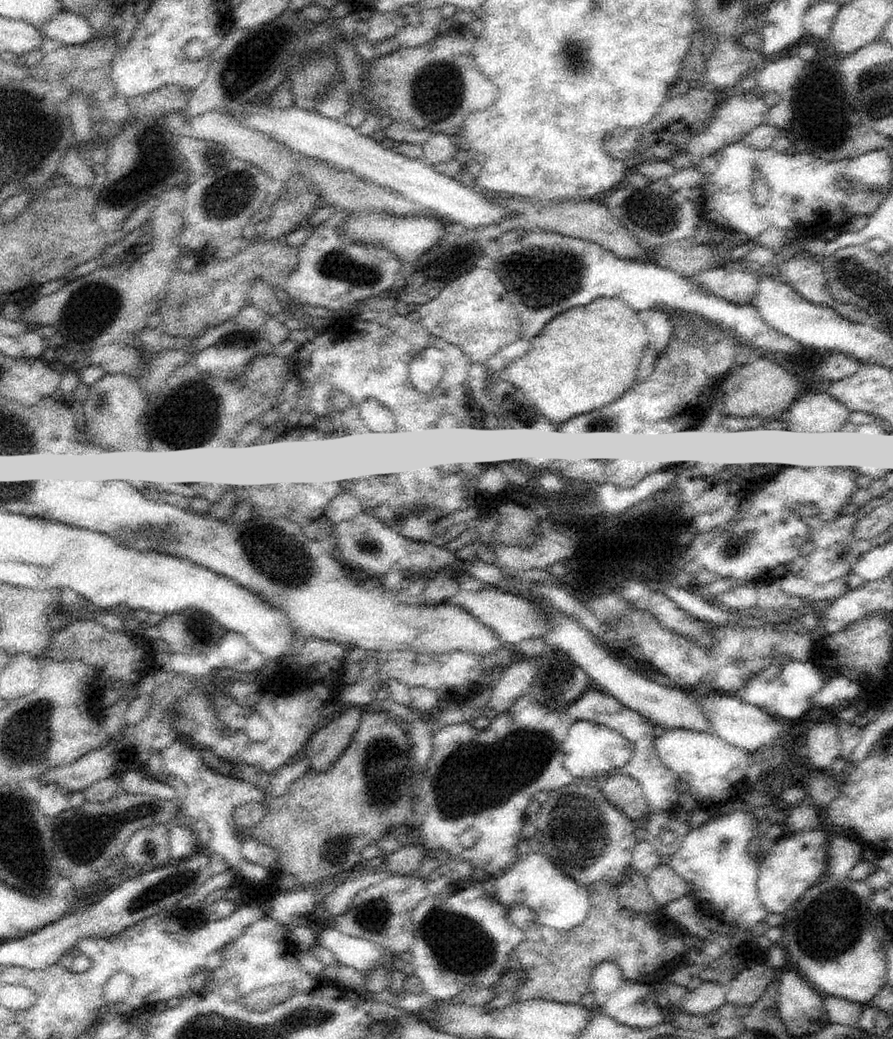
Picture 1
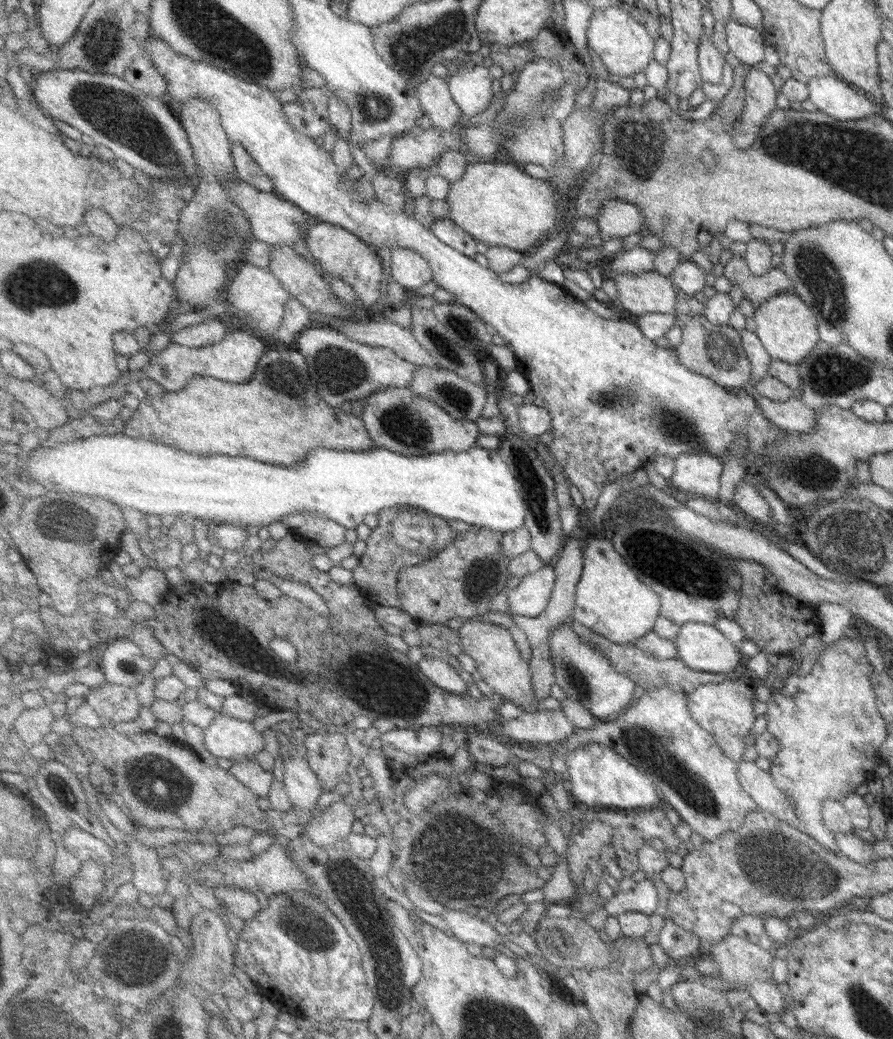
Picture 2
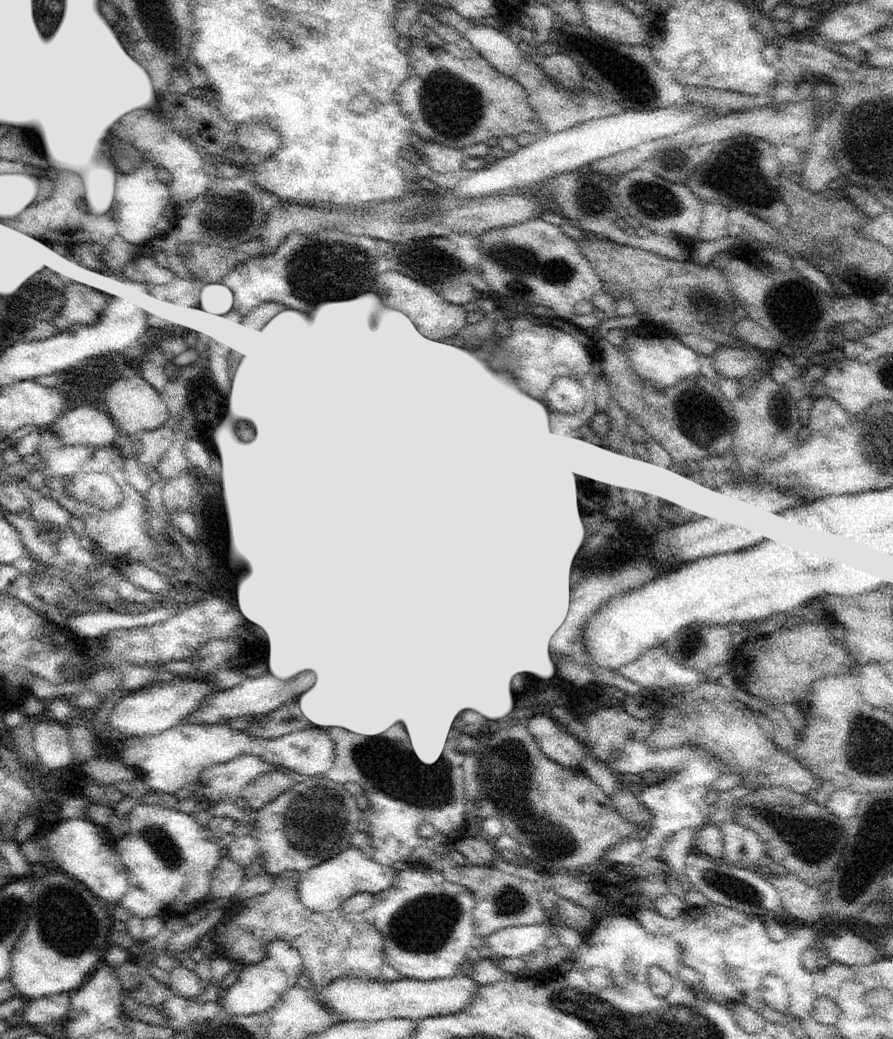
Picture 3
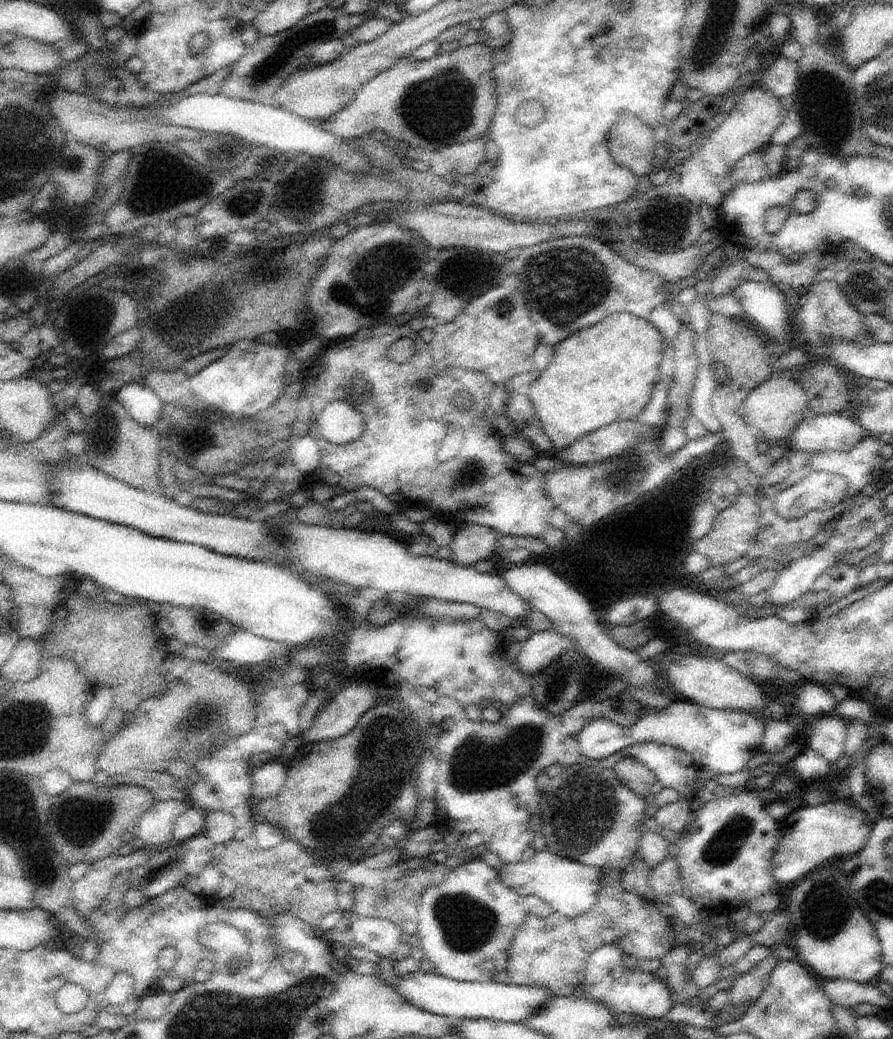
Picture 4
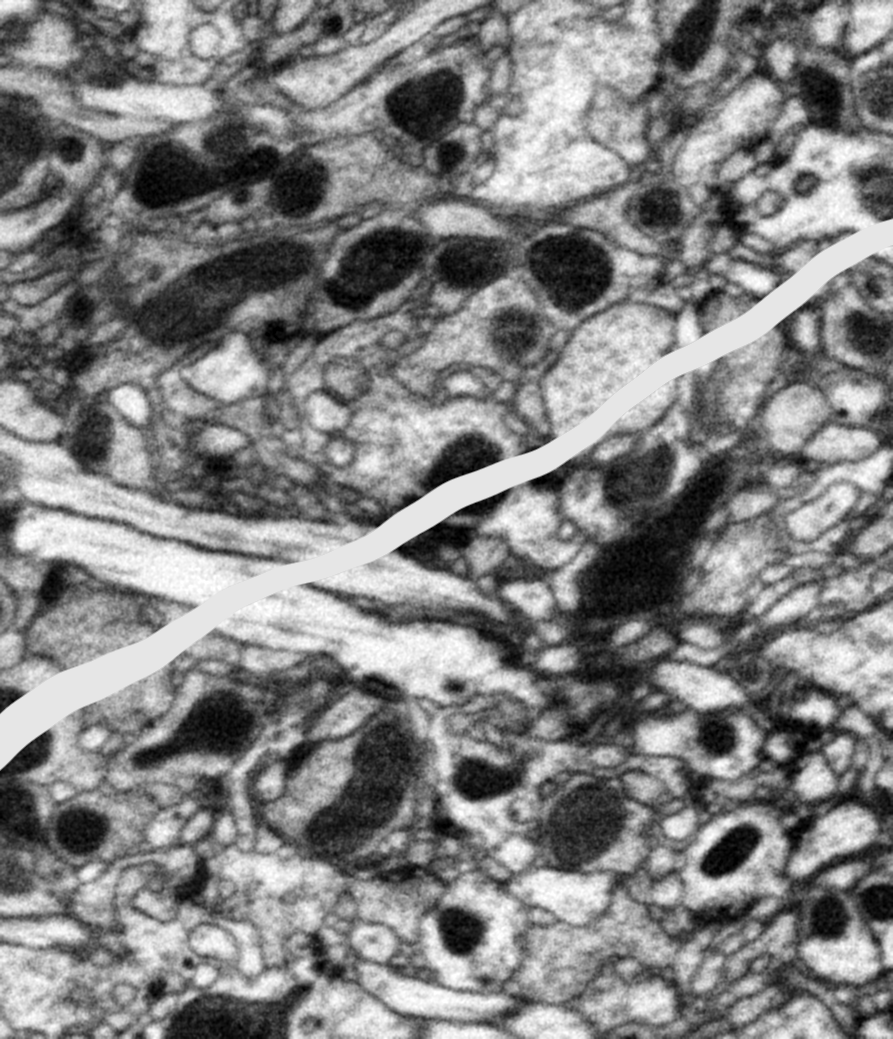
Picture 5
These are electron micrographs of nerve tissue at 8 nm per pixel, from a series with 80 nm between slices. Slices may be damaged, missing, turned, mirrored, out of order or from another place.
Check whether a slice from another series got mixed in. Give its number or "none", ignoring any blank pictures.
2

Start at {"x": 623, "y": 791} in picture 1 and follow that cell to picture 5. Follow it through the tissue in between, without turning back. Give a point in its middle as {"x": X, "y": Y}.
{"x": 646, "y": 789}

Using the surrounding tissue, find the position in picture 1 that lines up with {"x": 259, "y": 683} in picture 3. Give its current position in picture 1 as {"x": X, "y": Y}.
{"x": 639, "y": 677}

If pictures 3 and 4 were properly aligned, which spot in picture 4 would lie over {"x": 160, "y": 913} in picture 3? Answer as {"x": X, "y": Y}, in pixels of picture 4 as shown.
{"x": 731, "y": 905}

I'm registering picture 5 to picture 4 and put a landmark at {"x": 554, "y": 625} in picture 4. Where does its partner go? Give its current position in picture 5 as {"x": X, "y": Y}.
{"x": 556, "y": 646}

